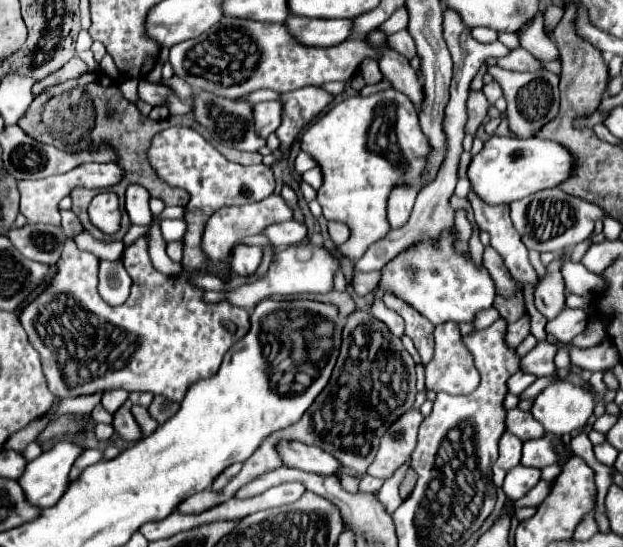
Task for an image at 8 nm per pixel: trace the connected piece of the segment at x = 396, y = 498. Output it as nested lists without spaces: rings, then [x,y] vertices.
[[[409,462],[404,463],[404,465],[400,467],[400,471],[394,473],[390,479],[386,479],[384,485],[380,487],[378,501],[382,501],[382,505],[386,507],[388,513],[396,511],[398,505],[402,503],[402,497],[400,497],[400,489],[398,489],[398,487],[400,487],[400,483],[402,483],[402,479],[404,479],[404,475],[406,475],[406,471],[408,471],[409,467]]]

